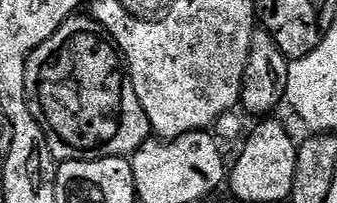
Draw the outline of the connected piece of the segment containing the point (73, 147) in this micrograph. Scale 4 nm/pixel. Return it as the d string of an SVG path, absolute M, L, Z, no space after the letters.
M82 17L69 18L55 34L44 40L44 44L40 44L40 48L32 52L28 60L30 111L44 128L48 148L59 164L91 162L97 158L126 158L152 138L150 121L144 108L140 108L136 88L127 71L120 68L120 51L113 38L93 17Z

